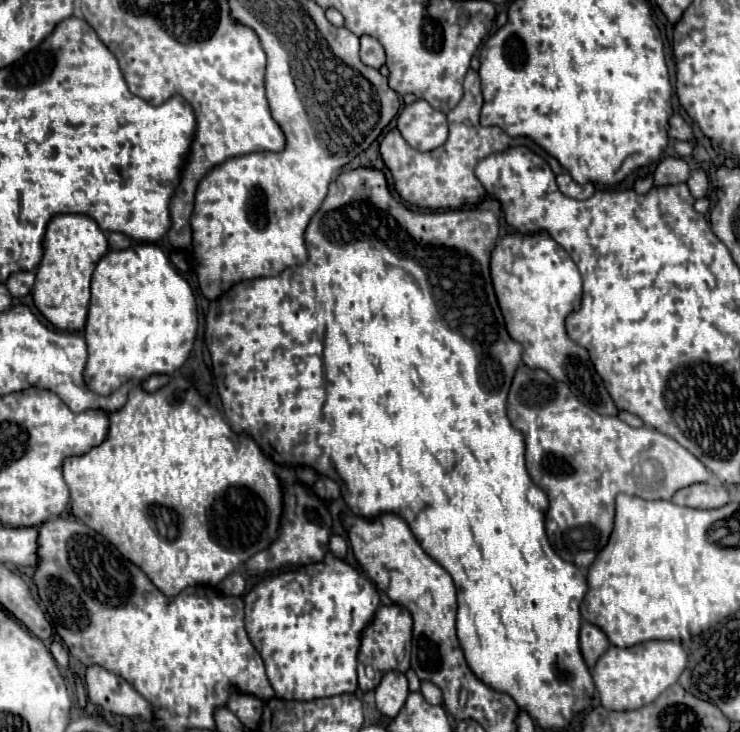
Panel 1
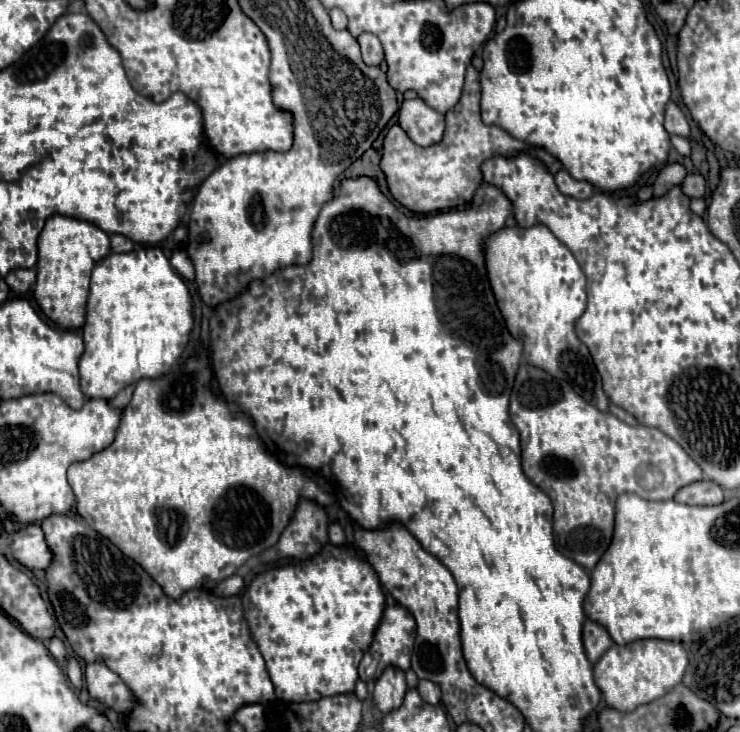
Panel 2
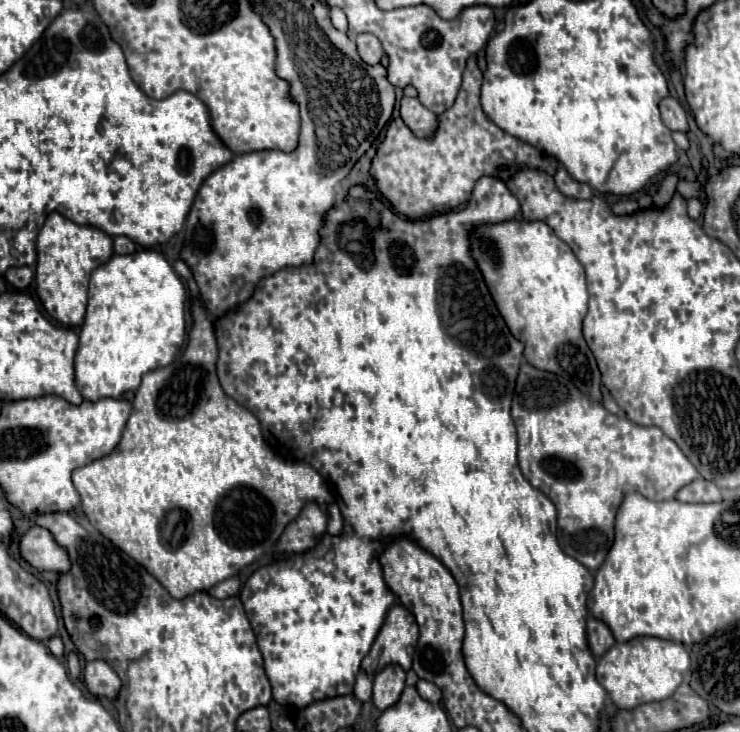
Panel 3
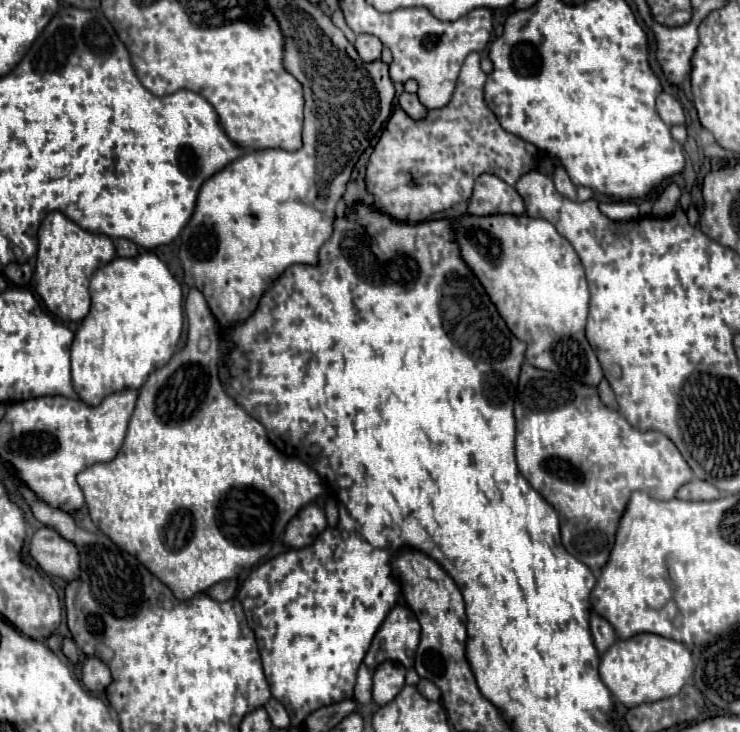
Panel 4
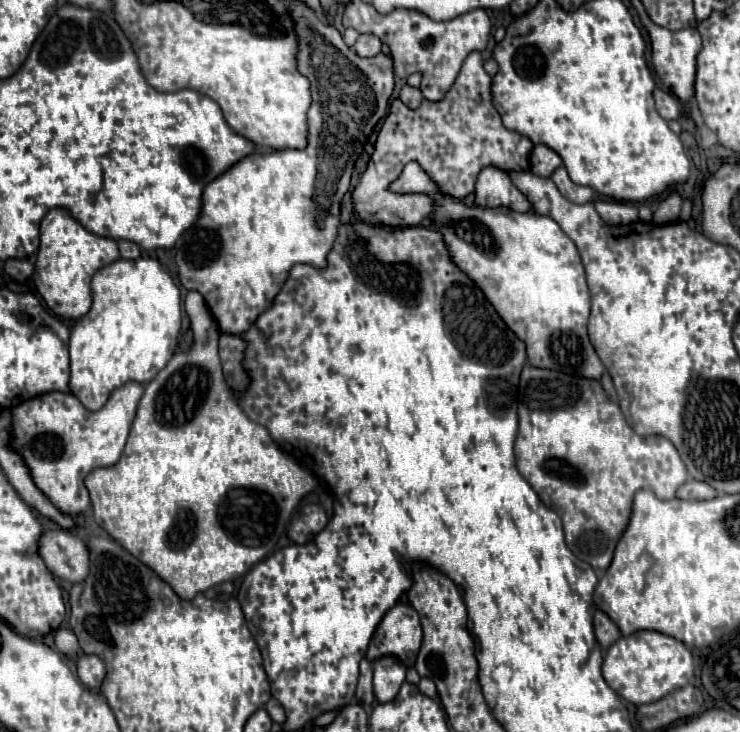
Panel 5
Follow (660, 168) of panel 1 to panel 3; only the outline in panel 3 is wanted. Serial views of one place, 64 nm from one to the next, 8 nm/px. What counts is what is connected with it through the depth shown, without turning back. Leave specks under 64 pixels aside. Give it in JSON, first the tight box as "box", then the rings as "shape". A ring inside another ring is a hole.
{"box":[654,174,678,206],"shape":[[[676,174],[664,176],[664,180],[662,180],[660,186],[658,186],[658,194],[654,194],[654,204],[656,204],[656,206],[668,204],[668,200],[672,198],[672,194],[674,194],[674,190],[676,190],[676,184],[678,184],[678,176],[676,176]]]}

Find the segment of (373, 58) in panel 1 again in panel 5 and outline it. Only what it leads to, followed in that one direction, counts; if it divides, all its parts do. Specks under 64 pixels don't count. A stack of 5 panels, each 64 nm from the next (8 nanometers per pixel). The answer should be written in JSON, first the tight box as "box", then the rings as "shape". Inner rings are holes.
{"box":[354,34,382,58],"shape":[[[360,34],[354,44],[354,50],[362,58],[372,58],[372,56],[380,54],[380,46],[382,46],[382,42],[374,34]]]}

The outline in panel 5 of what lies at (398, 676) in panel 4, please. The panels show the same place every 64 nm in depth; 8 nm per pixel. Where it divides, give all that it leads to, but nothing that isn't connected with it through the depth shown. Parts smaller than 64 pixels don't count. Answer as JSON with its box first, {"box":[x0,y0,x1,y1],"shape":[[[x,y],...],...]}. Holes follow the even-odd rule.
{"box":[374,656,406,702],"shape":[[[392,656],[374,662],[374,696],[378,702],[394,700],[396,692],[404,684],[406,666]]]}

